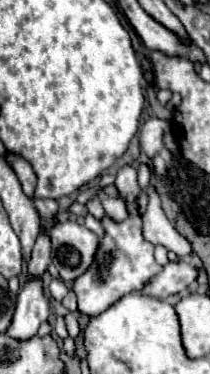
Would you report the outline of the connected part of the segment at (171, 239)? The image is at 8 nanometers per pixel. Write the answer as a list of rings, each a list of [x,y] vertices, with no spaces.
[[[148,185],[146,195],[148,195],[148,207],[146,207],[146,213],[142,215],[144,237],[155,246],[164,245],[179,258],[185,258],[192,254],[191,244],[174,229],[172,222],[168,221],[168,217],[164,215],[156,187]]]

